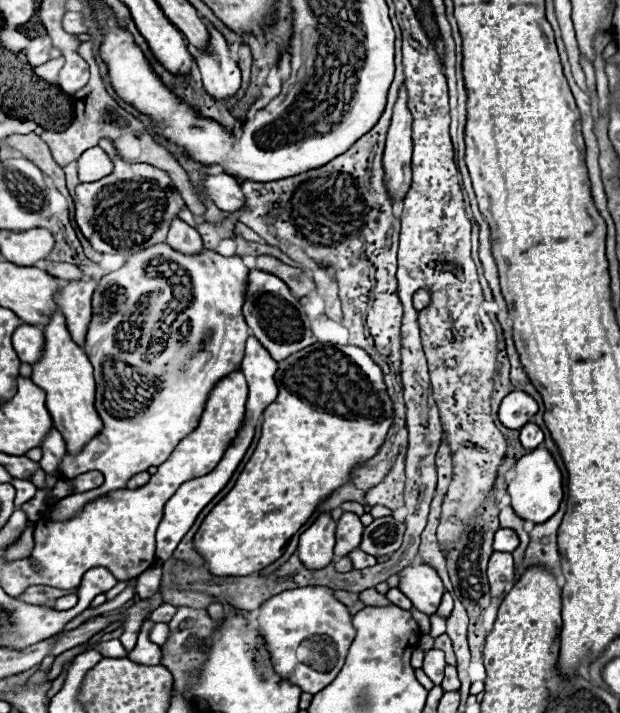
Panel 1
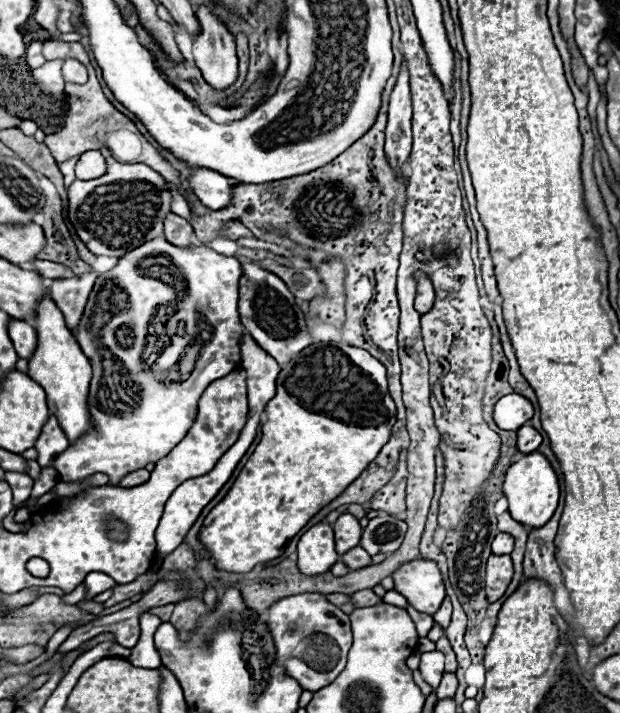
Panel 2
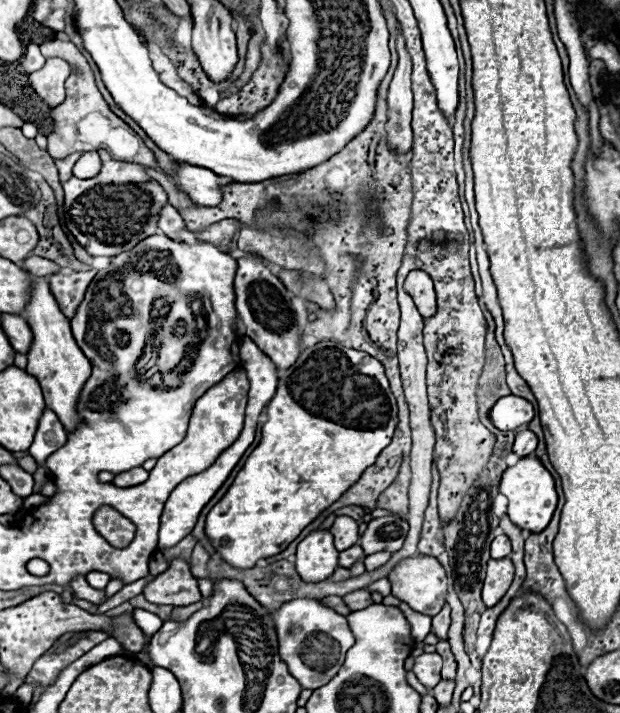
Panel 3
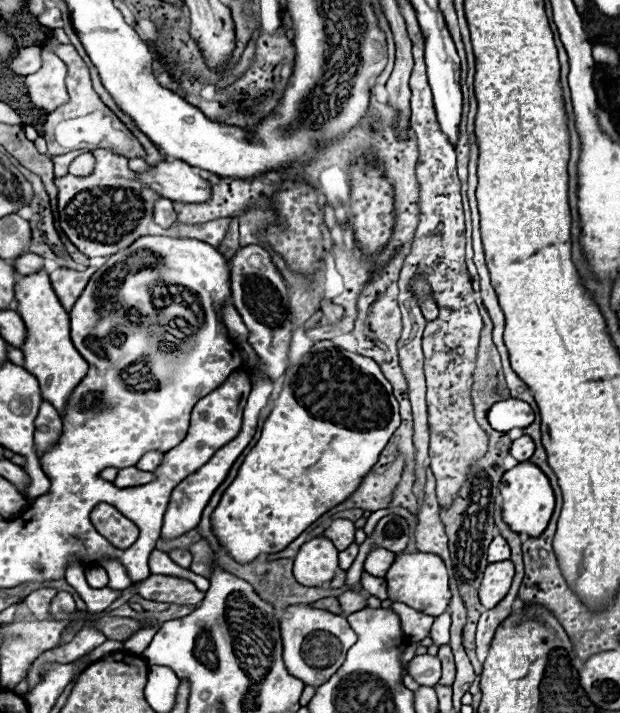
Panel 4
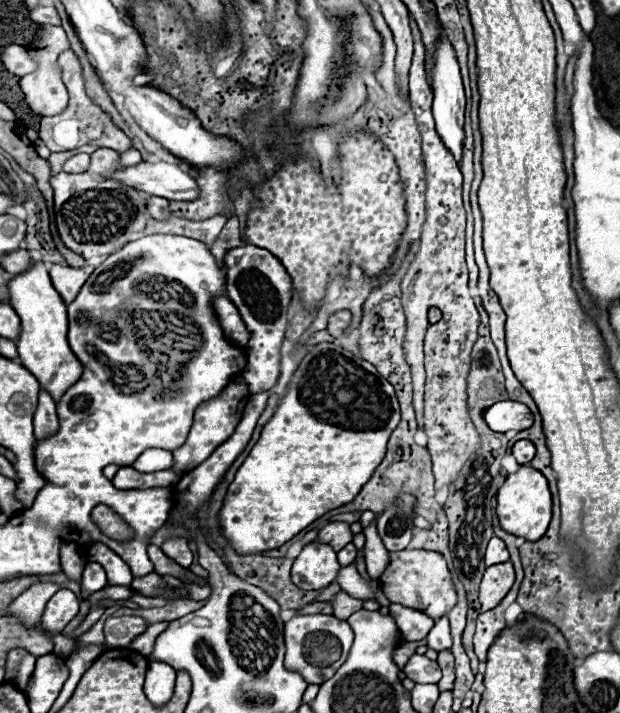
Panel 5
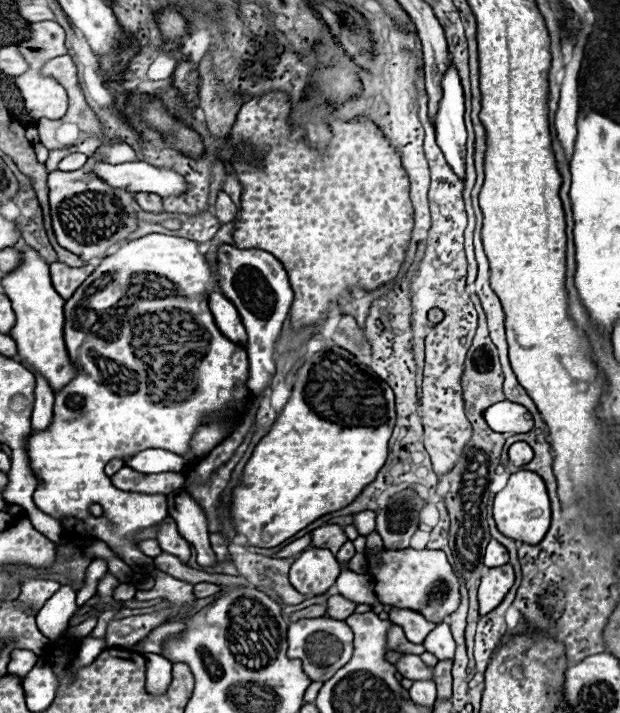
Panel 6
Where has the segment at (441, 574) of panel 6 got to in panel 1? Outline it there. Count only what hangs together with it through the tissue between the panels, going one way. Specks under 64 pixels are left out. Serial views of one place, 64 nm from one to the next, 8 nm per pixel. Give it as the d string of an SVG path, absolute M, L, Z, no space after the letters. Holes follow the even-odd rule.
M418 564L406 566L404 570L398 572L398 576L400 576L398 588L412 600L412 606L428 616L434 614L444 594L444 584L436 570L428 564Z

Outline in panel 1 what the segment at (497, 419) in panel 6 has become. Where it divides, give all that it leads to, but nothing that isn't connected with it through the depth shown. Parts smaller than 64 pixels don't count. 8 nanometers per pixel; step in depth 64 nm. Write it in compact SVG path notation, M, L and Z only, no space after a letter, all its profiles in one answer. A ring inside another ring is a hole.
M510 392L498 410L498 420L510 428L510 430L520 430L524 424L530 422L530 418L538 412L538 404L534 398L530 398L526 392Z

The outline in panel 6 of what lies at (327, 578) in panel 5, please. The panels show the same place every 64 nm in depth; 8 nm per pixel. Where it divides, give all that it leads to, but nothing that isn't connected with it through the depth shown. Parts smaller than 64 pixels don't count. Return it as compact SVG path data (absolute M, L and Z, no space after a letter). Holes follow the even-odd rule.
M324 548L304 550L290 568L290 582L302 594L324 594L340 576L336 556Z

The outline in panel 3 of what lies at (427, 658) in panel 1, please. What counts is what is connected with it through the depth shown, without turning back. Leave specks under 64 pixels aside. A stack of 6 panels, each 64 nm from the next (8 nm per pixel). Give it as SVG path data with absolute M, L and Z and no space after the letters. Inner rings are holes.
M422 654L414 660L412 672L418 676L418 680L426 688L434 688L440 682L440 670L442 670L442 658L438 654Z

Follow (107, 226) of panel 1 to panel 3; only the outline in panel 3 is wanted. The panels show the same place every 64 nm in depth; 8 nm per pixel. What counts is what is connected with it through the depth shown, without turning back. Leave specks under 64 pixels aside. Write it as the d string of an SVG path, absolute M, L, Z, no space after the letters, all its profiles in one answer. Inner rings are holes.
M98 150L98 154L102 160L98 176L90 180L70 178L62 182L64 226L90 256L116 256L144 240L144 236L156 234L160 204L168 202L168 196L164 188L142 170L142 166L114 160L106 150Z

